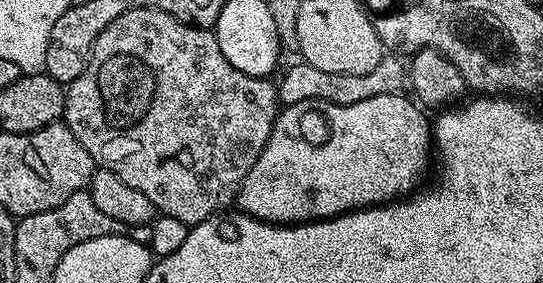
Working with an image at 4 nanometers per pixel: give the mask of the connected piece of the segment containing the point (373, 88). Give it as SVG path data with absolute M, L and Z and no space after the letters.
M396 54L384 55L382 62L378 62L378 66L374 66L374 70L369 70L366 74L330 74L330 70L318 70L318 66L297 62L293 68L286 69L284 77L278 80L278 100L284 106L307 100L353 104L382 94L399 93L403 89L400 87L405 87L405 84L406 64Z

